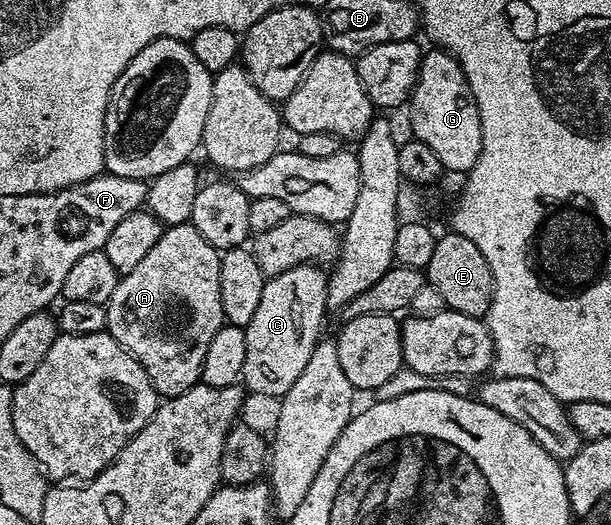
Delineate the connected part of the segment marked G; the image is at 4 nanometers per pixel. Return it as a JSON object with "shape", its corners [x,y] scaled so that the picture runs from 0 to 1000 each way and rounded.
{"shape":[[[725,95],[696,97],[687,109],[687,143],[674,166],[673,257],[717,293],[722,322],[763,331],[782,309],[789,286],[789,232],[763,141],[743,107]]]}

